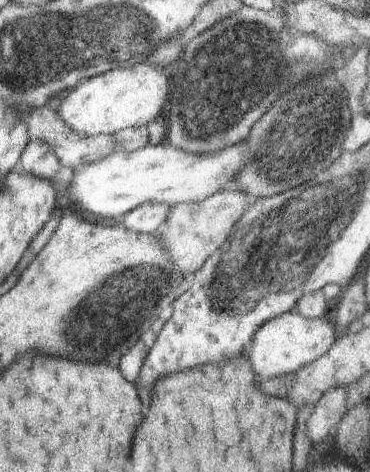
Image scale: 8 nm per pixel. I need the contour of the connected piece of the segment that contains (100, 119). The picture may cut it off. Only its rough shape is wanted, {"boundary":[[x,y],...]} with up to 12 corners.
{"boundary":[[150,62],[89,77],[57,114],[80,136],[115,135],[161,115]]}

